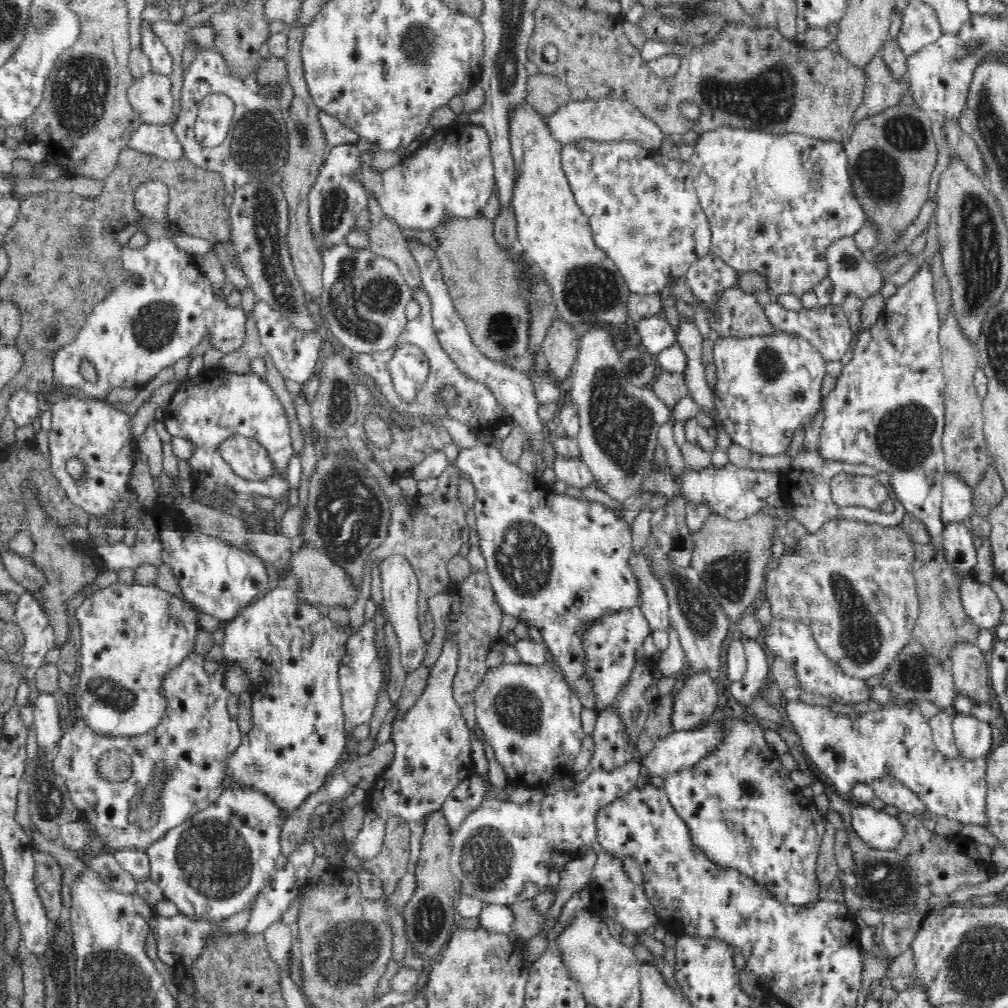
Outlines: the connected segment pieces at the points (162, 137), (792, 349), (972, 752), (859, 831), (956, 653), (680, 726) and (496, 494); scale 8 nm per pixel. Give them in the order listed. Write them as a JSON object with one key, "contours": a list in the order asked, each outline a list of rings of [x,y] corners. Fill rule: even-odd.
{"contours":[[[[140,123],[132,134],[129,146],[144,153],[161,157],[162,160],[185,160],[184,147],[178,141],[170,123]]],[[[795,334],[722,337],[714,342],[716,385],[713,403],[716,421],[724,427],[731,440],[751,452],[763,455],[782,455],[798,430],[808,430],[822,412],[822,380],[826,376],[826,360],[807,341]]],[[[959,715],[954,718],[952,728],[960,756],[967,759],[988,758],[992,750],[992,728],[989,722]]],[[[858,804],[850,810],[851,831],[874,850],[894,851],[901,839],[901,822],[886,811]]],[[[956,644],[951,654],[951,673],[959,694],[980,706],[993,706],[988,659],[978,646]]],[[[705,674],[688,677],[673,696],[673,730],[687,731],[701,727],[714,712],[717,700],[717,688]]],[[[478,443],[472,448],[464,448],[464,450],[459,451],[459,455],[456,459],[456,464],[460,467],[460,470],[464,475],[467,475],[474,488],[476,490],[476,501],[473,504],[474,513],[476,514],[476,523],[479,535],[479,546],[481,547],[483,556],[485,557],[487,563],[487,572],[491,577],[492,587],[495,591],[495,596],[502,609],[503,613],[511,614],[516,616],[516,618],[524,618],[528,626],[534,626],[538,628],[542,640],[544,640],[544,647],[548,648],[548,654],[552,656],[552,660],[556,662],[556,666],[560,668],[560,672],[563,674],[565,681],[569,684],[569,687],[576,693],[576,696],[580,699],[583,708],[588,710],[594,710],[596,713],[596,722],[594,730],[591,734],[594,740],[594,753],[590,759],[590,769],[595,771],[606,771],[611,772],[611,770],[619,769],[624,764],[634,761],[634,745],[630,741],[630,733],[626,729],[626,723],[622,719],[620,712],[611,706],[610,703],[601,705],[596,699],[596,693],[594,693],[594,681],[588,673],[589,660],[587,660],[587,646],[584,644],[584,636],[586,636],[586,630],[594,624],[594,622],[600,622],[604,620],[606,616],[612,616],[620,610],[632,610],[634,606],[637,606],[638,599],[640,596],[640,591],[636,587],[636,581],[630,573],[628,565],[628,556],[630,556],[630,551],[632,549],[632,530],[630,530],[630,524],[624,520],[624,516],[616,514],[615,510],[611,510],[610,507],[604,506],[600,502],[590,502],[584,497],[584,494],[557,494],[556,490],[550,488],[543,479],[535,477],[534,474],[525,472],[518,467],[517,463],[508,461],[504,455],[501,453],[501,449],[493,448],[491,445]]]]}

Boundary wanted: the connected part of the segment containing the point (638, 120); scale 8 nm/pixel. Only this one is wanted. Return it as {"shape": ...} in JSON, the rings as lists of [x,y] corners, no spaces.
{"shape":[[[618,98],[571,100],[555,114],[544,118],[552,135],[560,141],[561,146],[576,139],[587,138],[600,142],[632,141],[650,149],[659,150],[666,137],[666,134],[650,118],[646,118],[636,106]]]}

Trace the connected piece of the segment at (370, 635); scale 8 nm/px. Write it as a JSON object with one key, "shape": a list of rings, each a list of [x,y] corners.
{"shape":[[[374,620],[362,624],[360,632],[348,640],[347,654],[340,664],[339,687],[343,698],[346,732],[350,733],[360,724],[370,723],[378,700],[378,692],[386,686],[386,664],[379,660],[378,649],[374,643],[376,628]]]}

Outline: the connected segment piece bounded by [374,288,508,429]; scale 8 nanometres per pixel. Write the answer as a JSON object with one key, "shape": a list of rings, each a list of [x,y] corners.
{"shape":[[[422,288],[418,292],[413,292],[413,298],[421,306],[420,315],[414,318],[414,320],[407,322],[394,349],[403,345],[419,346],[429,360],[430,372],[427,381],[419,388],[413,401],[404,401],[400,399],[400,396],[396,396],[394,388],[390,388],[390,382],[374,381],[374,384],[378,386],[380,392],[384,395],[387,407],[394,408],[402,416],[412,416],[412,418],[418,415],[428,415],[430,418],[434,418],[438,413],[446,413],[453,419],[462,422],[462,424],[478,429],[490,428],[490,426],[494,426],[498,421],[508,417],[508,414],[505,414],[501,406],[496,402],[489,388],[464,374],[442,348],[442,345],[440,345],[433,327],[431,300],[425,289]]]}

